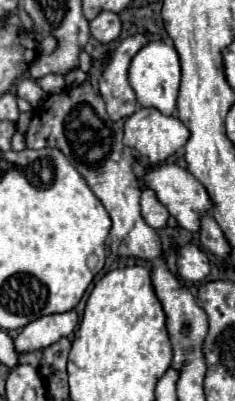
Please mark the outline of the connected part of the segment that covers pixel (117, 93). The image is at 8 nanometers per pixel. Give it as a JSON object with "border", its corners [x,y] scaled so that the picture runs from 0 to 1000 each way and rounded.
{"border":[[[570,85],[519,100],[519,110],[494,120],[485,140],[468,145],[460,165],[434,175],[417,195],[426,239],[443,244],[460,289],[477,299],[545,294],[579,274],[579,234],[545,204],[545,170],[562,145],[621,110],[630,110],[630,95],[613,85]]]}

